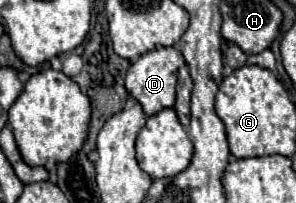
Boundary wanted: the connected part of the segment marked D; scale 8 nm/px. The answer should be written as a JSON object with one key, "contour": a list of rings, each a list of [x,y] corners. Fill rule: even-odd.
{"contour":[[[161,48],[161,50],[153,50],[149,54],[143,54],[141,58],[137,58],[127,72],[125,78],[125,88],[129,92],[131,98],[135,98],[143,112],[147,116],[153,116],[165,108],[171,108],[175,102],[175,84],[177,84],[177,70],[179,66],[183,66],[183,56],[177,48]]]}

